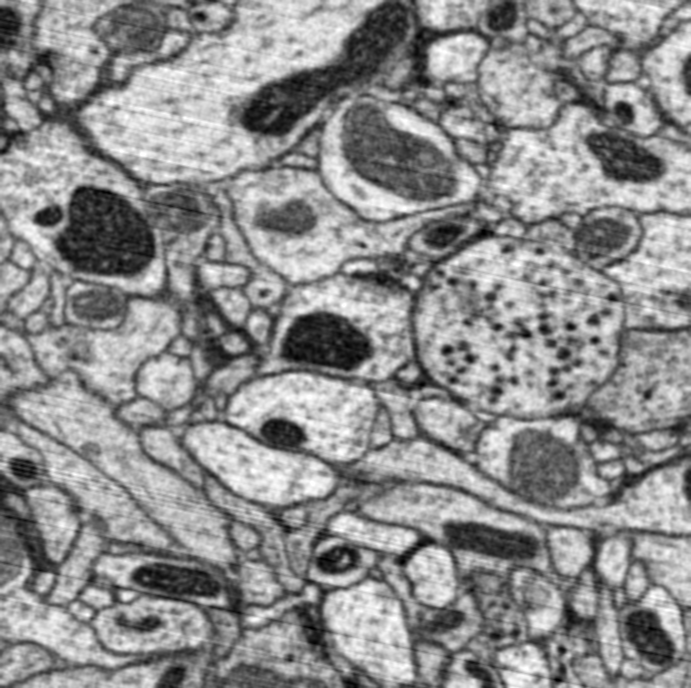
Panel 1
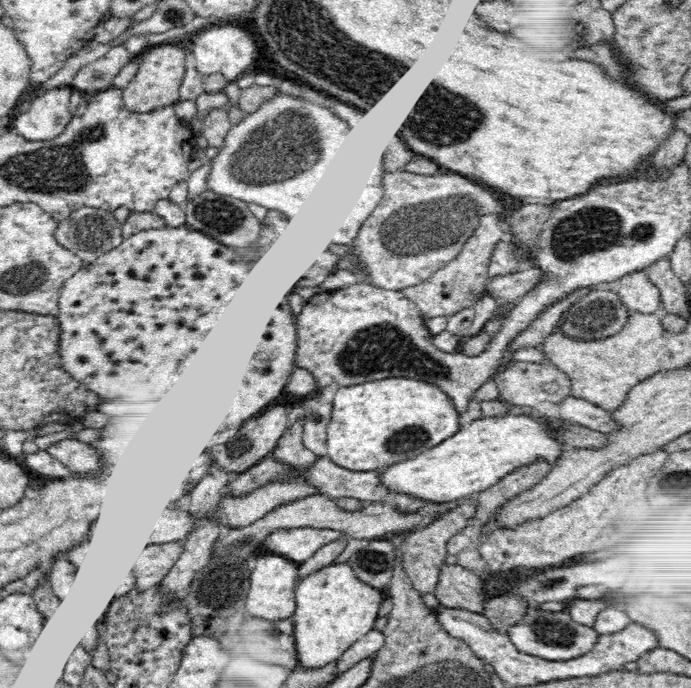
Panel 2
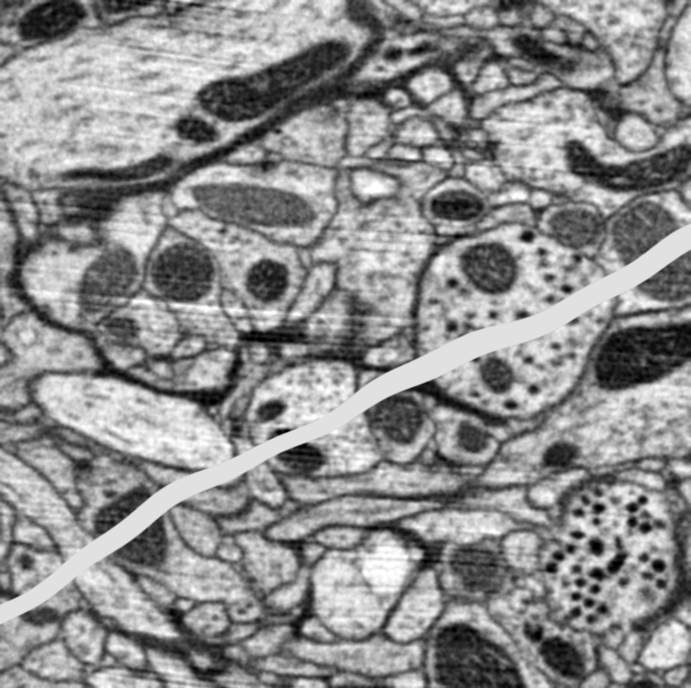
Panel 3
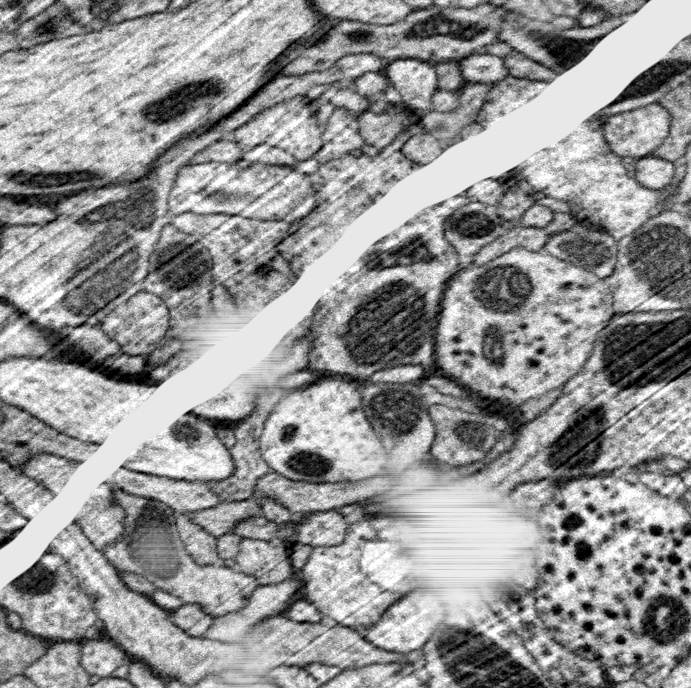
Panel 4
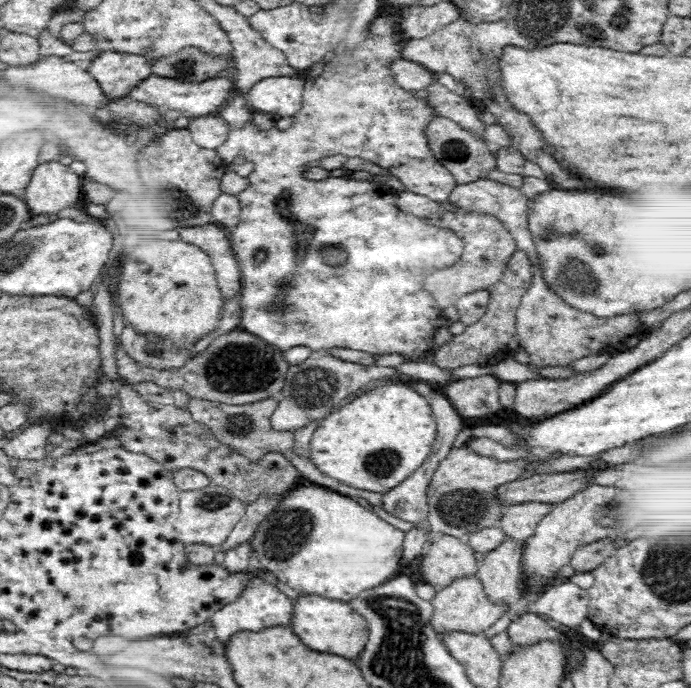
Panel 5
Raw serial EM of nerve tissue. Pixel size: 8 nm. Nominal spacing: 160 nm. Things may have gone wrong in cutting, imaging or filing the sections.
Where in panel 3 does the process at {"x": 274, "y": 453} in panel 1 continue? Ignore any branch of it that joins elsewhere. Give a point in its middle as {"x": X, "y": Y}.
{"x": 168, "y": 429}

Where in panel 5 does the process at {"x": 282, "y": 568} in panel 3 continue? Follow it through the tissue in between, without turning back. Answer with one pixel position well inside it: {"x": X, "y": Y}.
{"x": 446, "y": 559}

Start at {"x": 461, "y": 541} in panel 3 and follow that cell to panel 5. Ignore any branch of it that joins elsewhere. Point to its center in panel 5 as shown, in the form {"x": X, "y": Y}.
{"x": 206, "y": 517}

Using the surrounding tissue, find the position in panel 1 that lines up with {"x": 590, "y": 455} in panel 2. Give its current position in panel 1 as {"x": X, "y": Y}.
{"x": 112, "y": 448}

